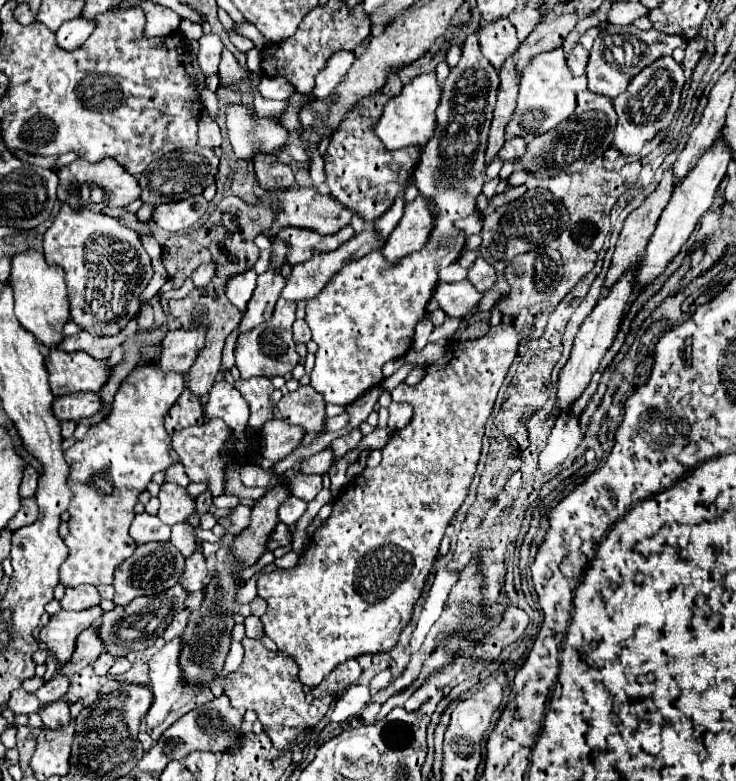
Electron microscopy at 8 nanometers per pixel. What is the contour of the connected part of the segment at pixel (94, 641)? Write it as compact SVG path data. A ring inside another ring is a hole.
M94 624L78 636L78 646L74 650L74 658L70 660L70 666L62 666L60 672L64 676L72 676L74 672L92 664L102 652L104 652L104 642L100 638L100 624L98 626Z

